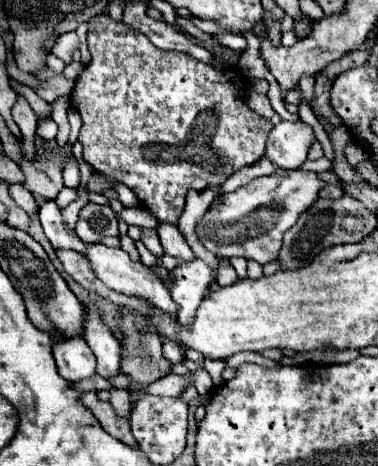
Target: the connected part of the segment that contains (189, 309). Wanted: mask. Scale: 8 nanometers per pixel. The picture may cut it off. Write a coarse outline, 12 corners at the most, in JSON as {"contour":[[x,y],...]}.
{"contour":[[203,260],[173,270],[181,324],[193,316],[215,272]]}

